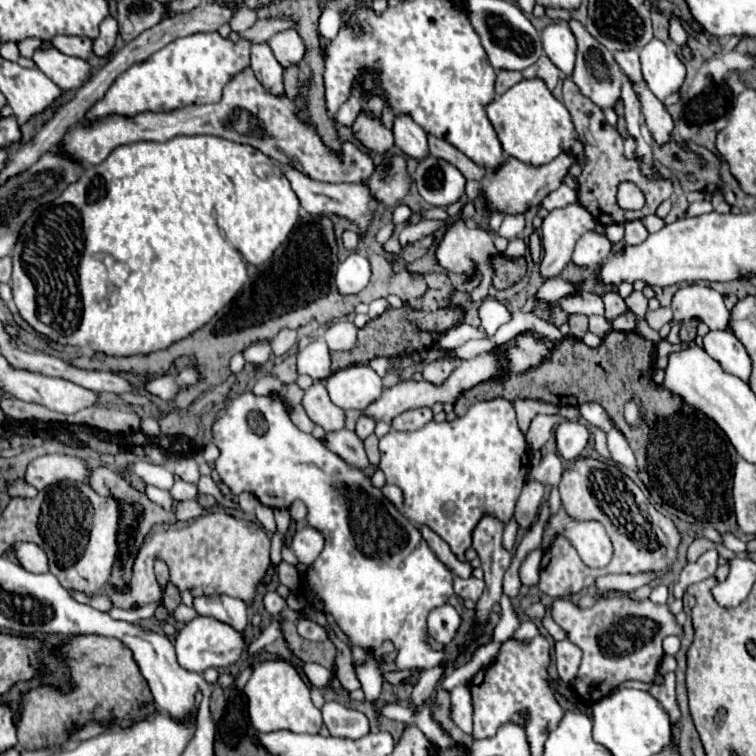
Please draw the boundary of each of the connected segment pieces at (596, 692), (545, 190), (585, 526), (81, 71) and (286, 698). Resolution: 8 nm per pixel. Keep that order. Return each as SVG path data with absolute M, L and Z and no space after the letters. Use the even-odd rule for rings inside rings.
M602 592L598 594L598 602L588 610L578 610L578 606L564 598L558 598L552 604L552 618L566 630L568 640L584 652L574 692L586 702L596 702L628 680L652 684L664 658L662 640L666 636L684 636L684 628L676 622L676 614L672 614L668 606L658 606L650 600L634 602L630 598L602 598Z
M564 150L560 158L554 158L544 166L528 166L526 162L520 162L518 158L508 156L496 172L484 176L484 198L490 202L492 210L502 210L506 214L526 212L530 206L538 206L544 196L556 190L562 184L564 176L568 174L570 166L574 166L576 162L578 162L578 156L574 154L574 150Z
M570 518L570 524L566 526L568 540L580 554L584 564L592 564L594 568L602 568L612 558L612 542L596 520L578 520Z
M38 48L32 56L38 70L42 70L62 90L76 90L90 80L92 68L86 60L62 54L56 48Z
M278 658L278 660L266 660L258 664L244 686L244 692L248 696L248 716L252 726L260 734L276 732L276 730L292 730L292 732L308 732L308 734L318 734L322 726L322 716L320 710L312 704L310 700L310 690L306 682L300 678L298 670Z

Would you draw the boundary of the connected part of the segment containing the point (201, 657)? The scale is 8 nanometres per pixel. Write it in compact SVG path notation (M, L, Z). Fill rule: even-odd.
M196 616L178 632L174 646L176 646L178 662L182 668L192 670L192 672L204 672L206 668L226 668L226 666L236 664L246 648L246 640L244 640L244 632L234 630L232 626L216 618Z

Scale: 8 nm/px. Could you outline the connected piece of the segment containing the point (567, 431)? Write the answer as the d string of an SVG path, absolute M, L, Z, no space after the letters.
M562 422L556 428L556 448L566 460L574 460L586 448L590 430L582 422Z

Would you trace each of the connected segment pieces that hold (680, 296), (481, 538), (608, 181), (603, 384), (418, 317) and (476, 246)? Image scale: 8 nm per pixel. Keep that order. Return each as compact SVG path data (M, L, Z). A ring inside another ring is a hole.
M688 284L682 286L674 296L672 296L672 312L674 320L690 320L698 318L708 328L722 328L728 330L728 316L730 310L724 306L722 296L700 284Z
M484 514L476 528L472 530L472 548L478 552L484 570L486 590L478 600L476 618L484 622L492 610L492 606L502 596L502 576L508 570L512 556L502 548L502 532L504 522L492 518L492 514Z
M566 78L564 80L564 106L568 108L572 122L576 126L578 132L578 140L584 144L584 154L586 154L586 164L582 174L578 176L578 202L594 216L594 220L598 224L626 224L626 220L640 220L648 214L654 214L658 210L658 206L668 200L674 194L674 186L672 182L668 182L668 178L674 178L672 172L664 166L660 166L660 170L656 170L656 174L664 174L664 178L644 178L644 174L640 174L640 160L634 158L626 158L624 156L624 138L620 136L620 132L616 130L616 126L608 124L604 118L604 112L600 110L600 106L596 106L590 98L584 98L584 94L580 94L580 88ZM630 180L634 184L638 184L646 196L646 204L642 210L638 212L624 212L618 208L616 204L616 188L620 182Z
M612 330L596 350L586 348L584 342L574 336L566 336L552 348L544 366L532 366L532 370L524 370L524 374L500 378L500 382L496 382L496 378L492 378L492 382L480 382L480 386L466 390L456 400L454 412L464 416L472 404L492 398L510 402L516 398L532 398L556 406L598 402L630 442L638 460L638 474L664 512L696 526L716 528L722 534L738 532L736 514L732 510L732 474L738 454L730 440L722 438L722 430L710 418L688 408L662 386L650 384L652 350L654 344L636 332ZM626 400L636 400L642 406L644 422L638 428L624 422L622 410Z
M408 304L400 308L388 308L382 316L370 320L358 332L358 346L354 348L354 352L332 352L330 354L332 372L348 368L348 366L356 366L356 364L368 364L376 356L402 356L402 354L414 354L420 350L430 350L434 342L438 342L446 330L456 328L462 322L464 322L464 310L456 304L438 308L434 312L416 310Z
M462 214L462 218L448 228L436 250L438 262L454 274L478 274L482 282L490 286L494 278L494 268L490 260L500 252L494 246L492 234L468 226L464 222L466 218L468 216Z

